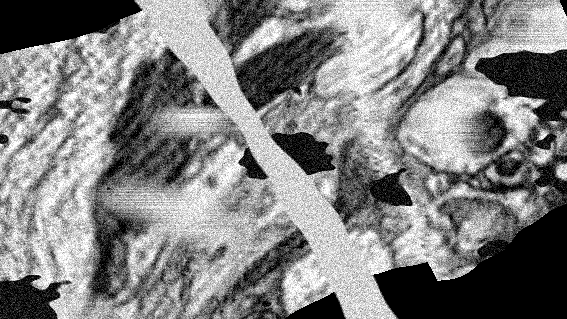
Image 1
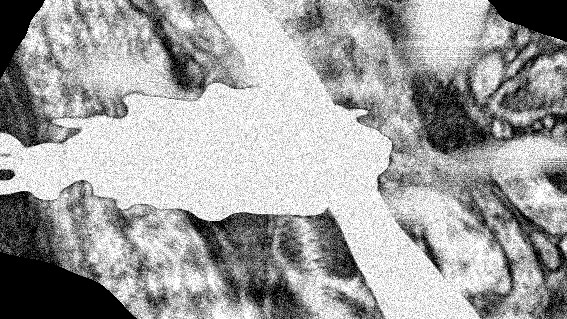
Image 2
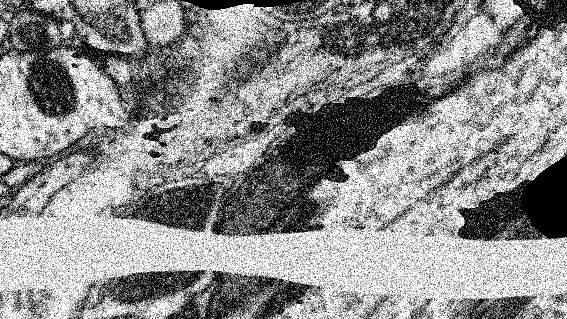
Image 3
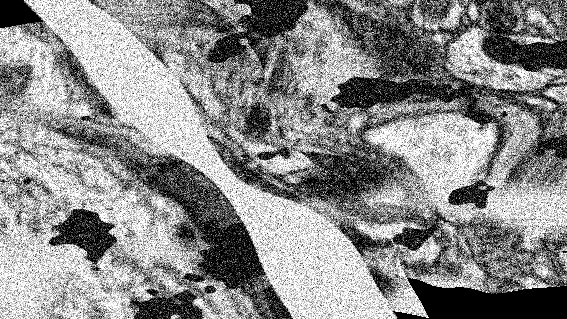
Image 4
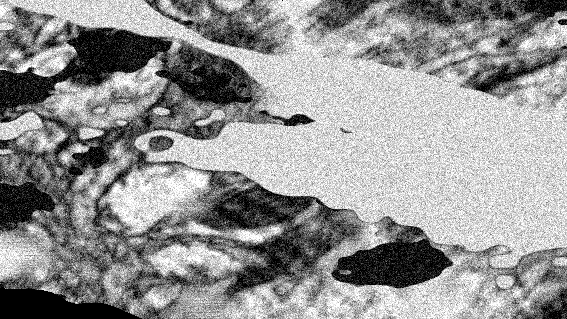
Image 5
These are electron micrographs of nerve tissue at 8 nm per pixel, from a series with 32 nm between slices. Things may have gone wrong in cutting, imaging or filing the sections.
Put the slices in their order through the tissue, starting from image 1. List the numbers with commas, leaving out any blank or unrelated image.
1, 2, 3, 5, 4

